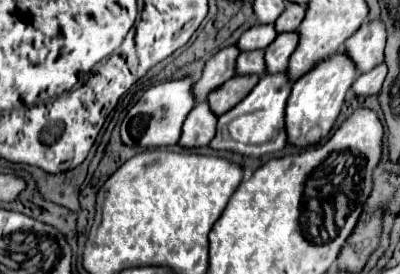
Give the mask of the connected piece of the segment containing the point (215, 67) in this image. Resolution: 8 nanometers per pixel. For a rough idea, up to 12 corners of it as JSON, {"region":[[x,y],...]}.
{"region":[[238,47],[220,49],[206,61],[192,87],[198,103],[234,75]]}

